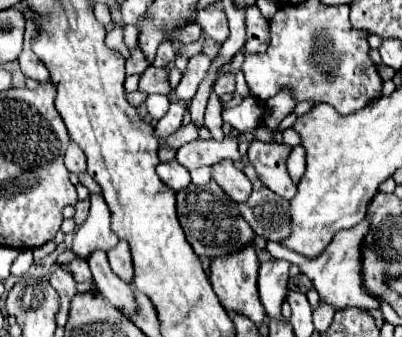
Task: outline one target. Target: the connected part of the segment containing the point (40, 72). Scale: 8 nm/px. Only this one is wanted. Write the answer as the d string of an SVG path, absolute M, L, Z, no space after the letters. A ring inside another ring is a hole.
M27 19L27 31L24 34L23 53L19 55L19 65L25 77L31 77L35 81L49 81L49 71L43 65L43 61L31 51L31 37L37 33L37 27L33 25L31 19Z

